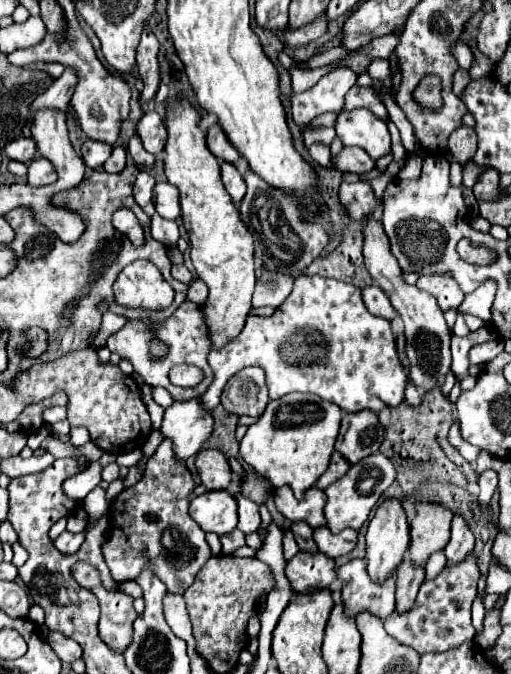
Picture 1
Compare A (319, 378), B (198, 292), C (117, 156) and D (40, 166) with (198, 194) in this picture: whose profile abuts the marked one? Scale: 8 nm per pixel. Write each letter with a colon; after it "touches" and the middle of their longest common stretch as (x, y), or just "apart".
A: touches (235, 338)
B: touches (206, 289)
C: apart
D: apart

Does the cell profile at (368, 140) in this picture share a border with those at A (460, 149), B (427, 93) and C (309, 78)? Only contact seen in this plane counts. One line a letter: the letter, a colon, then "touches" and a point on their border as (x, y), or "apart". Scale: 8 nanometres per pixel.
A: apart
B: apart
C: apart

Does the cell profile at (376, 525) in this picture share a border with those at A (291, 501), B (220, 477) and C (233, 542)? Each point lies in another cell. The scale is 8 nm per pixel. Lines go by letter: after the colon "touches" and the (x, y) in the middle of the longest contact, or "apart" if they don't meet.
A: apart
B: apart
C: apart

